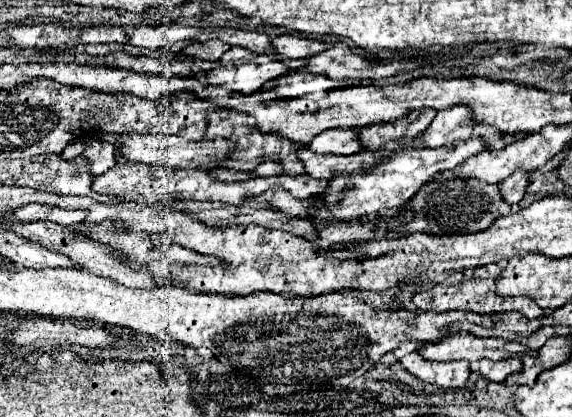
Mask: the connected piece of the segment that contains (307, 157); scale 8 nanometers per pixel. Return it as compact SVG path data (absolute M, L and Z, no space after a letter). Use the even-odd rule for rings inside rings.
M387 144L387 150L383 152L357 152L353 156L333 156L333 154L315 154L311 152L307 146L297 148L297 158L303 162L305 172L313 178L329 178L333 174L341 174L341 172L353 172L359 168L369 168L373 166L379 158L387 158L393 150L397 148L397 144Z

